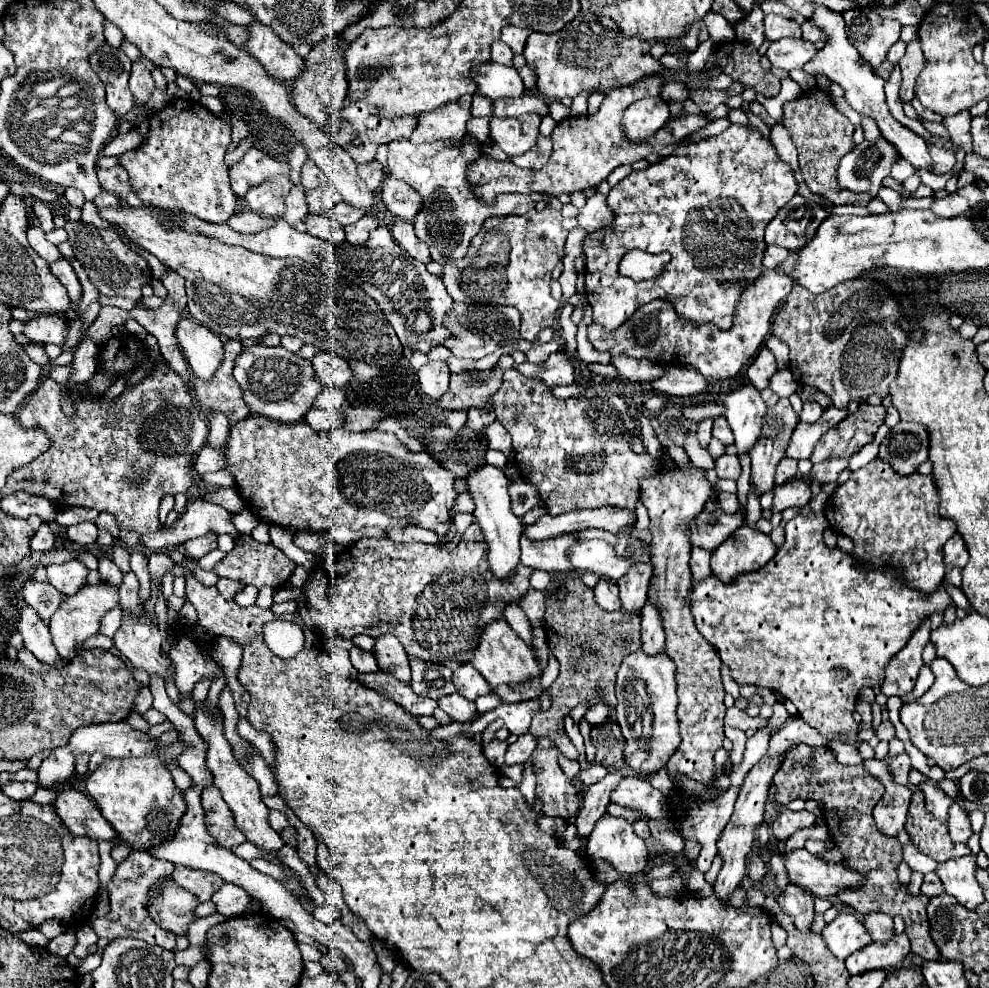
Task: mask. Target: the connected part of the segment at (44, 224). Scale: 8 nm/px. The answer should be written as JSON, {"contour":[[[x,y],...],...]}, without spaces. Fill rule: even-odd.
{"contour":[[[36,200],[34,210],[37,214],[38,219],[40,220],[41,228],[44,230],[45,233],[48,233],[55,228],[53,222],[53,214],[51,210],[46,206],[40,206],[42,205],[41,203],[43,202],[40,200]]]}

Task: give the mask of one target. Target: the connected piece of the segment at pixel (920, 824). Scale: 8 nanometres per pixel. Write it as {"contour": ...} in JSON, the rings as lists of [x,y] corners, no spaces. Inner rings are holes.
{"contour":[[[921,791],[913,793],[905,831],[909,833],[913,845],[921,853],[925,853],[927,857],[931,857],[939,863],[971,853],[971,849],[965,843],[951,841],[947,825],[943,821],[935,821],[935,817],[931,817],[931,813],[927,813]]]}

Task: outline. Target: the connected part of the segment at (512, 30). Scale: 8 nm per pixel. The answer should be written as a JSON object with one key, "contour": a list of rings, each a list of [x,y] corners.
{"contour":[[[507,25],[507,27],[503,27],[501,41],[505,41],[505,43],[507,43],[507,45],[513,49],[513,53],[523,53],[529,33],[531,33],[529,29],[515,27],[515,25]]]}

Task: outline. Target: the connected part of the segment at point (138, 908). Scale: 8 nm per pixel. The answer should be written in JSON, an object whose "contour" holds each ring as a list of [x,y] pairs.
{"contour":[[[145,851],[131,853],[117,867],[113,879],[107,883],[107,893],[109,893],[109,899],[111,899],[111,913],[105,915],[105,917],[91,917],[93,931],[99,937],[105,937],[109,941],[113,941],[117,937],[133,937],[133,939],[141,939],[149,945],[159,945],[163,949],[175,949],[175,933],[165,931],[159,925],[155,925],[155,921],[149,917],[149,913],[145,909],[149,887],[153,883],[157,883],[161,877],[171,877],[173,869],[175,869],[173,863],[163,861],[163,859],[155,859]]]}

